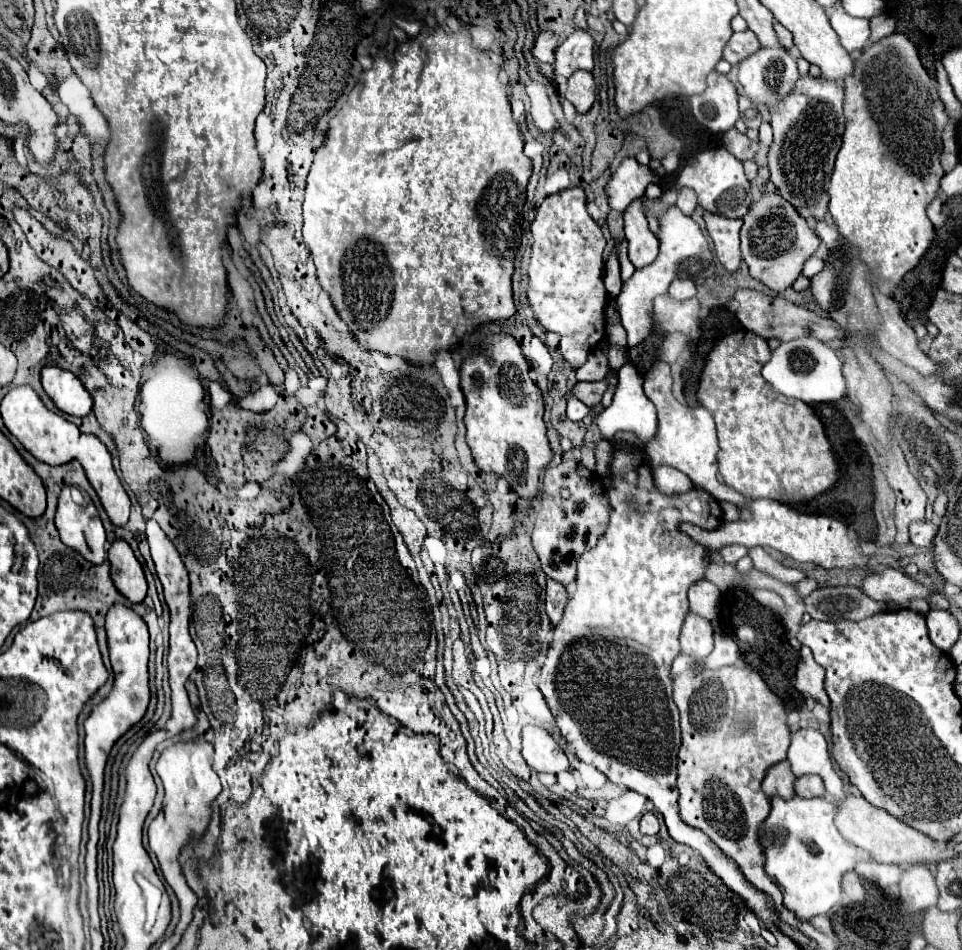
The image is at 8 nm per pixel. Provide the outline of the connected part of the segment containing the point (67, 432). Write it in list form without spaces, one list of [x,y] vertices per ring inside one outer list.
[[[15,386],[13,390],[9,390],[1,402],[1,416],[3,416],[7,430],[39,462],[45,462],[49,466],[59,466],[59,464],[65,464],[75,458],[77,442],[81,436],[79,428],[75,424],[67,422],[63,416],[47,410],[31,386]]]

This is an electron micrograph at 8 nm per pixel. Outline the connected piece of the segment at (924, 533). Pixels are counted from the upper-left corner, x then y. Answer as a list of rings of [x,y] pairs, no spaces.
[[[923,520],[923,522],[913,522],[911,524],[911,542],[919,548],[929,546],[933,542],[935,534],[937,534],[937,524],[933,524],[933,522]]]

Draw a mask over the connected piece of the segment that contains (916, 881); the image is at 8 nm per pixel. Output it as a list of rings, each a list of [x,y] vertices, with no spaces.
[[[925,864],[911,866],[903,872],[899,890],[901,890],[901,900],[905,904],[905,910],[909,912],[927,910],[937,904],[939,894],[937,894],[935,878]]]

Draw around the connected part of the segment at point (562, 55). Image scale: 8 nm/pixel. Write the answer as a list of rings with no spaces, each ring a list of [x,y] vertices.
[[[575,30],[555,50],[555,76],[569,78],[577,70],[593,70],[593,38],[585,30]]]

